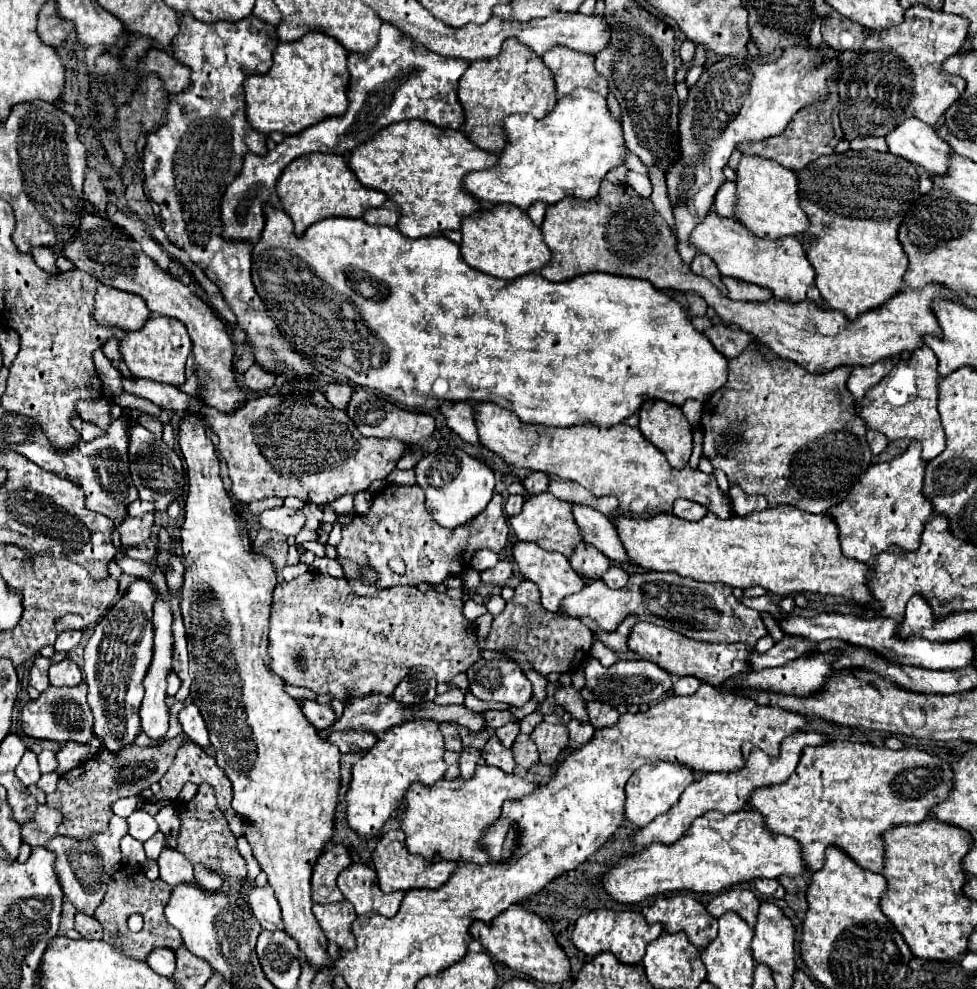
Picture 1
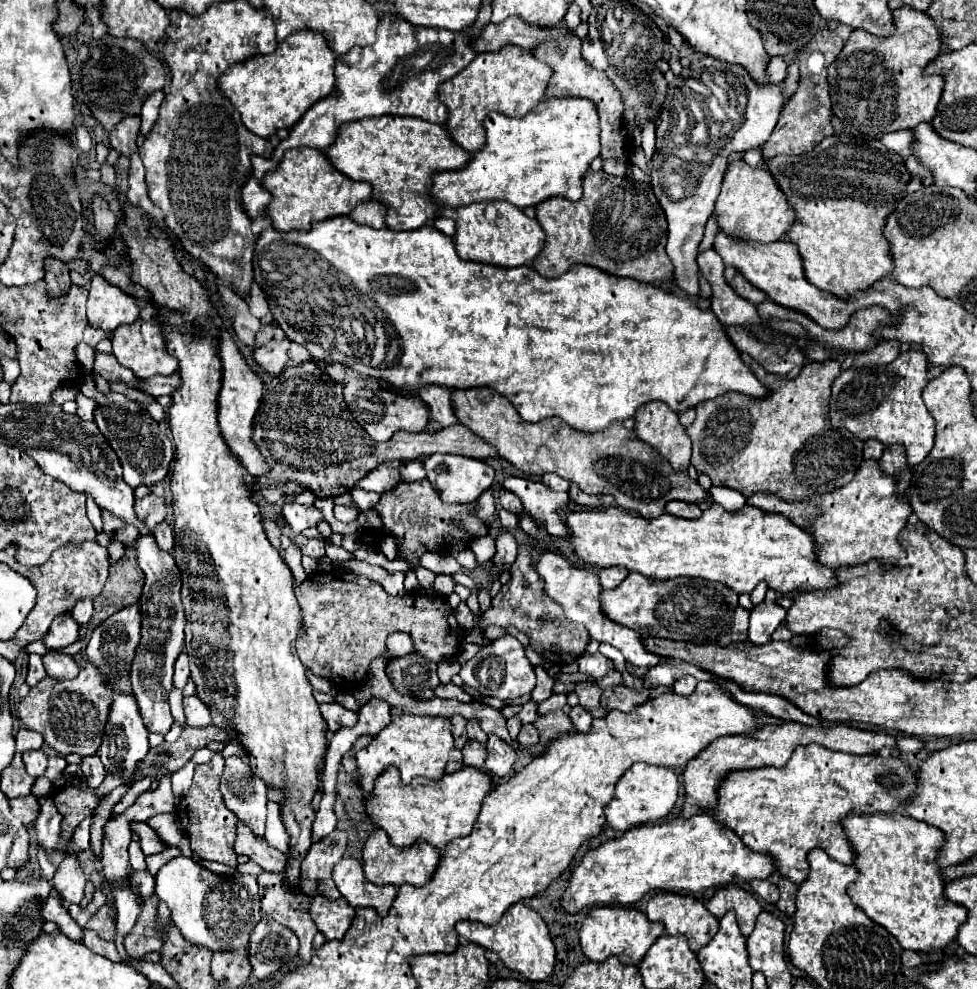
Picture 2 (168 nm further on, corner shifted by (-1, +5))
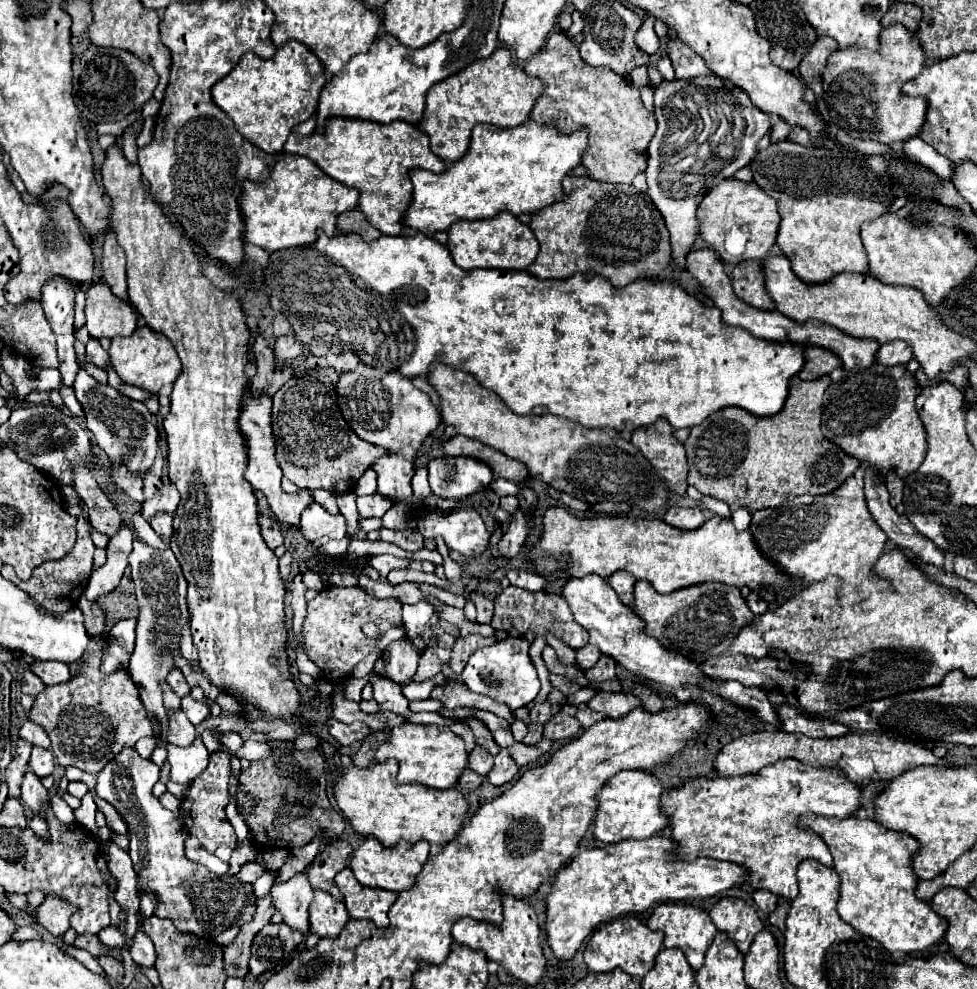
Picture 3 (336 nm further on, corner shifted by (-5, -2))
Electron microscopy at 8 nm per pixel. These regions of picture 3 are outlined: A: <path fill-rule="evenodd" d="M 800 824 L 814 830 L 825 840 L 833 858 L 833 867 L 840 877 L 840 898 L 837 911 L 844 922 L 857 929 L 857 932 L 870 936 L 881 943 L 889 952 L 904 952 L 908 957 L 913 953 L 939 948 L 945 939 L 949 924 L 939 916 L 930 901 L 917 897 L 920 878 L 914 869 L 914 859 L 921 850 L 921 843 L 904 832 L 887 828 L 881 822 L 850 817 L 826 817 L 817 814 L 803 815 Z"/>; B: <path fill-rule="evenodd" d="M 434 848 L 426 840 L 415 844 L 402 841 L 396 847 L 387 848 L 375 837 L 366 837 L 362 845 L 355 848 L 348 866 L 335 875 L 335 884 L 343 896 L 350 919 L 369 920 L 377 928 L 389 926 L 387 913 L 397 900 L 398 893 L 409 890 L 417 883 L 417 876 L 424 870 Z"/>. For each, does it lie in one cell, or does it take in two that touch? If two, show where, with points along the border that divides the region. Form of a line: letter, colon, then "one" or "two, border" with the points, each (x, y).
A: one
B: two, border (348, 865), (362, 884), (369, 887), (390, 889), (397, 893)

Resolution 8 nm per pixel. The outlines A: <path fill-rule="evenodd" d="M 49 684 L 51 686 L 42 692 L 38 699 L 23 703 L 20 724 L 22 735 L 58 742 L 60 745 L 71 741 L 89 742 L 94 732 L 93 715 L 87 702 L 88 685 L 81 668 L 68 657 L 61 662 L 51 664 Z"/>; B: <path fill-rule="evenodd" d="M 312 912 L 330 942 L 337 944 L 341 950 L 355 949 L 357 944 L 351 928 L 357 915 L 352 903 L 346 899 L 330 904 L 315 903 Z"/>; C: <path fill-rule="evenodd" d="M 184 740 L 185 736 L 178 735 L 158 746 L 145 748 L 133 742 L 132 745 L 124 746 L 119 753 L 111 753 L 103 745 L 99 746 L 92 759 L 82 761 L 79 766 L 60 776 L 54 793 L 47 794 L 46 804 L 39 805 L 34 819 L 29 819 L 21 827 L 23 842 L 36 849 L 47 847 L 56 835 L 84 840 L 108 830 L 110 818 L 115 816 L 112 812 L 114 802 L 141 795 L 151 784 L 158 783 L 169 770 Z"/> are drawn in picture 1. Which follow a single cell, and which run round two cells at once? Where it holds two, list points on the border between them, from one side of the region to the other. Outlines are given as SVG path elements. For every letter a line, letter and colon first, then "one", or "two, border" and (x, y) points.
A: two, border (83, 680), (73, 686), (51, 686)
B: one
C: two, border (44, 805), (56, 807), (63, 814), (64, 818), (58, 827), (58, 834)

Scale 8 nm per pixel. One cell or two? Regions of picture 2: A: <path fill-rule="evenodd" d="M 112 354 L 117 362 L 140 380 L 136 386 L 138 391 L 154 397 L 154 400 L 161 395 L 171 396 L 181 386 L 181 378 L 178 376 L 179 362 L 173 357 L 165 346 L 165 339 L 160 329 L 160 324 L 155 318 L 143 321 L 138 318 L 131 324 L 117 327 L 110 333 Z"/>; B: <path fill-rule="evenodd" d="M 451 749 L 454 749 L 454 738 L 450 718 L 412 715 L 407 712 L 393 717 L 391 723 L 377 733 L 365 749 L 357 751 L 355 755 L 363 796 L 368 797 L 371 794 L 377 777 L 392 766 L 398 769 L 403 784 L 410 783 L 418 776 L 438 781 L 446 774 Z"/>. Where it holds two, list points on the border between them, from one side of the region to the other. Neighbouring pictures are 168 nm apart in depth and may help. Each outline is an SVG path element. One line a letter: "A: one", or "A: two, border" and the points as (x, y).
A: two, border (177, 374), (153, 375), (140, 380)
B: one

